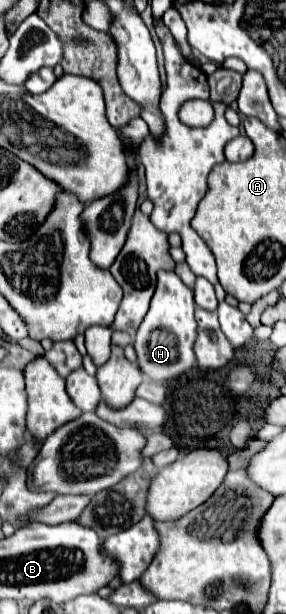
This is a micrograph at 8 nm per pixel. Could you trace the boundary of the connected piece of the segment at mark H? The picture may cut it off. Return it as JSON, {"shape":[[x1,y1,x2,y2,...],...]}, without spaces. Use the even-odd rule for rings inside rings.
{"shape":[[166,270,158,272,158,284,150,302,150,310,144,316,134,340,138,368,152,382,162,382,162,384,182,376,196,362,192,348,196,342,196,334,198,334,198,326,194,320,192,290,176,276,176,272,166,272]]}

